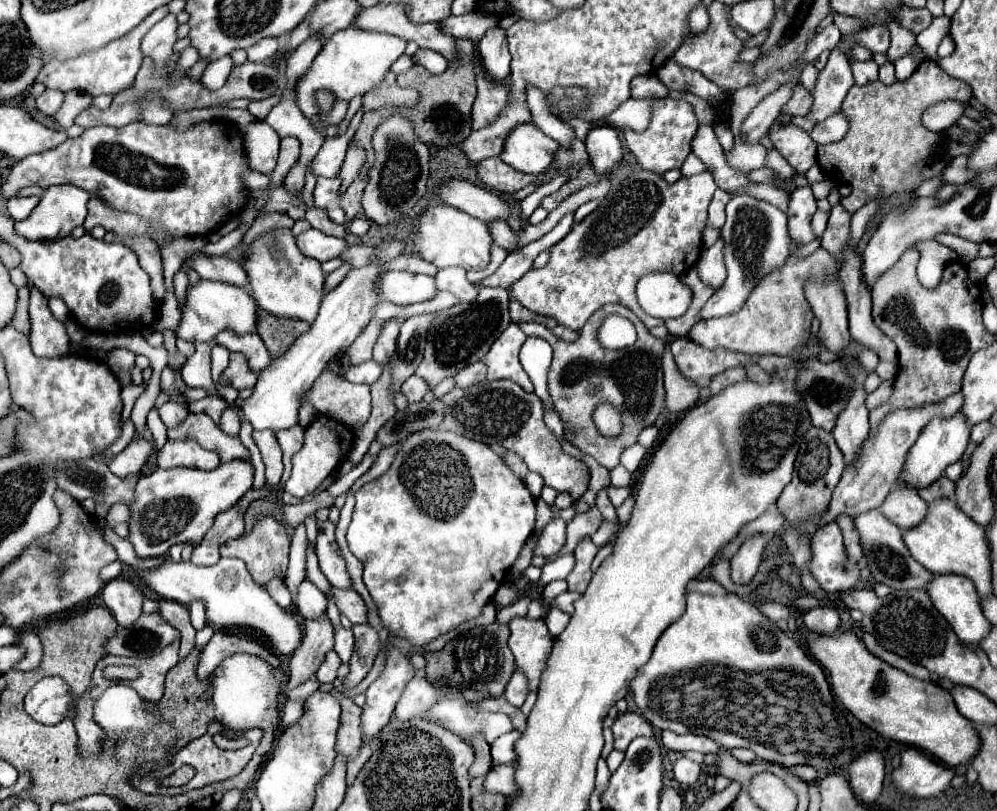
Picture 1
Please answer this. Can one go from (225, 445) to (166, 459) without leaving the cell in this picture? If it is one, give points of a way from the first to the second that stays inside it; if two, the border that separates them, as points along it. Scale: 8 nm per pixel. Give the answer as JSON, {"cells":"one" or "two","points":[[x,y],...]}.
{"cells":"two","points":[[168,440],[195,439],[195,442],[198,442],[203,448],[217,453],[220,463]]}

